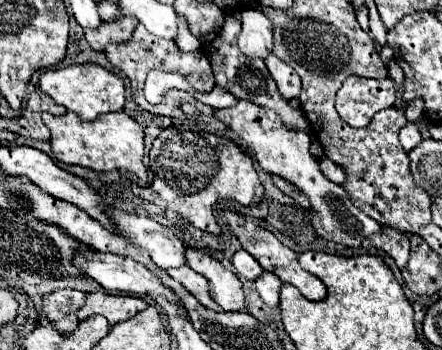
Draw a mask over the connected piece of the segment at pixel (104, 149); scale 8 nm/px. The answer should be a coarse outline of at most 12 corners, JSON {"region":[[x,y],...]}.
{"region":[[125,112],[43,122],[59,162],[149,178],[143,128]]}

